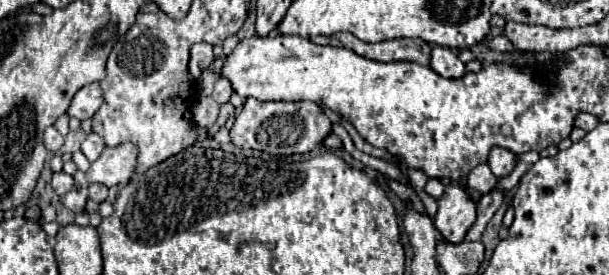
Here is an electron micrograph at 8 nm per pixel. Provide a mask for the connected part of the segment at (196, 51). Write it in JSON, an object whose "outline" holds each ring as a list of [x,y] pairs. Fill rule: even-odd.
{"outline":[[[195,43],[191,47],[191,59],[189,59],[189,73],[193,73],[195,79],[199,79],[201,71],[207,69],[213,61],[213,45],[209,43]]]}

